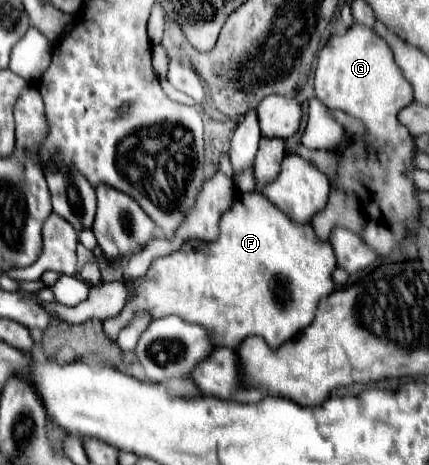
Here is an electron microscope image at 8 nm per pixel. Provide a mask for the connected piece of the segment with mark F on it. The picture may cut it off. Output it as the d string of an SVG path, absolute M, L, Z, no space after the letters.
M259 192L239 194L233 206L219 220L217 240L185 242L177 252L155 258L145 276L127 282L127 290L133 296L129 296L125 308L117 316L103 320L103 332L107 338L117 340L121 328L131 324L139 312L147 312L151 318L175 314L187 324L201 324L209 328L209 336L213 336L213 344L217 346L235 348L243 338L255 334L265 338L269 346L277 348L311 324L319 300L335 290L335 282L331 278L335 264L337 260L333 260L329 240L317 240L309 224L295 224L289 216L285 216L285 212L273 208L273 204L269 204L269 200L265 200Z

